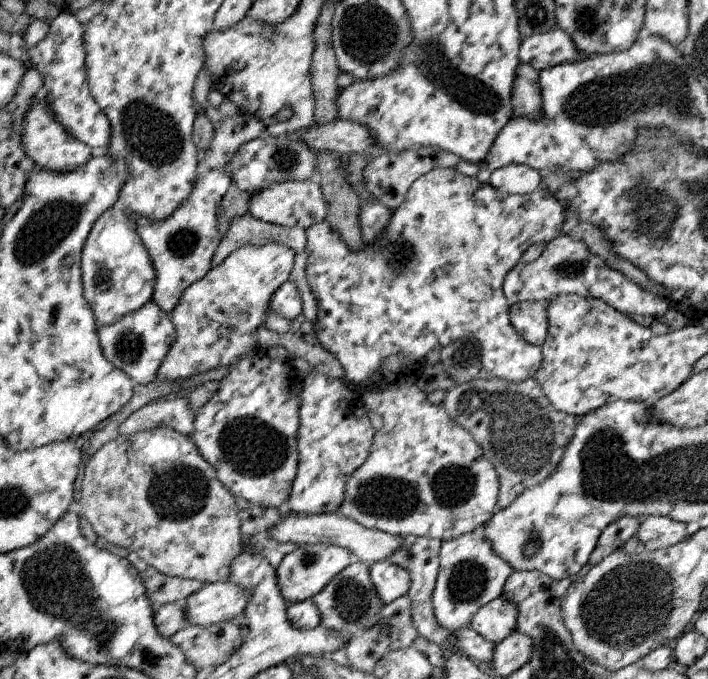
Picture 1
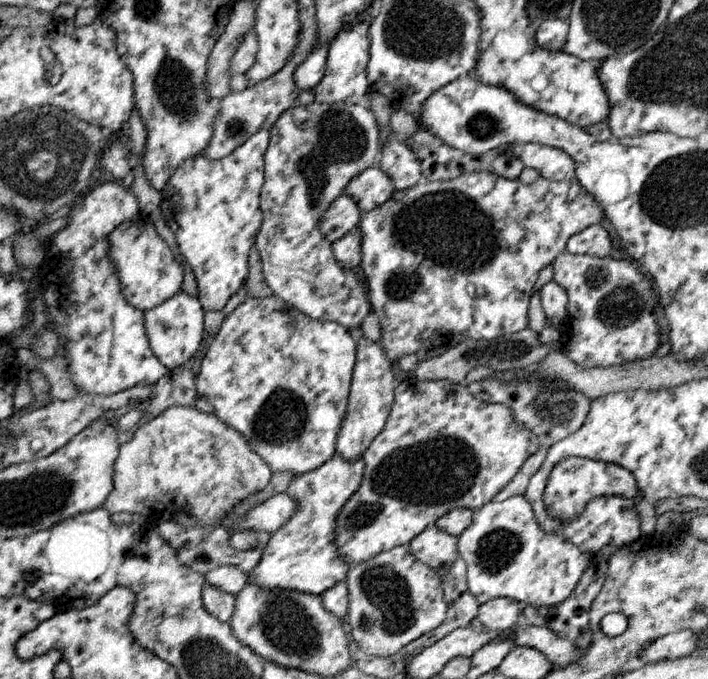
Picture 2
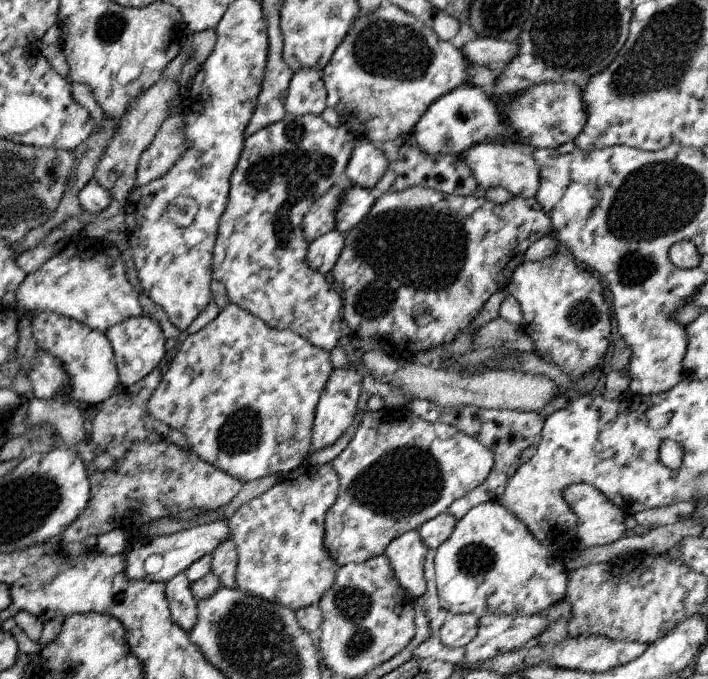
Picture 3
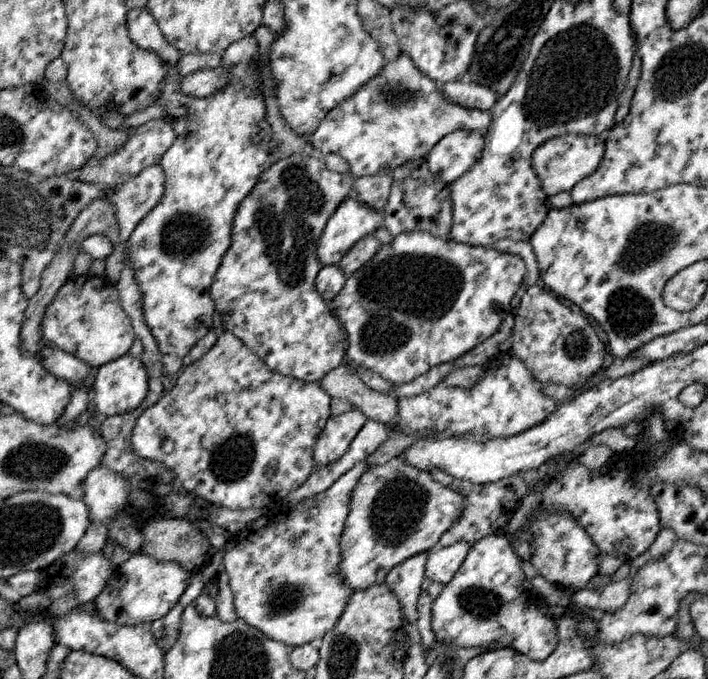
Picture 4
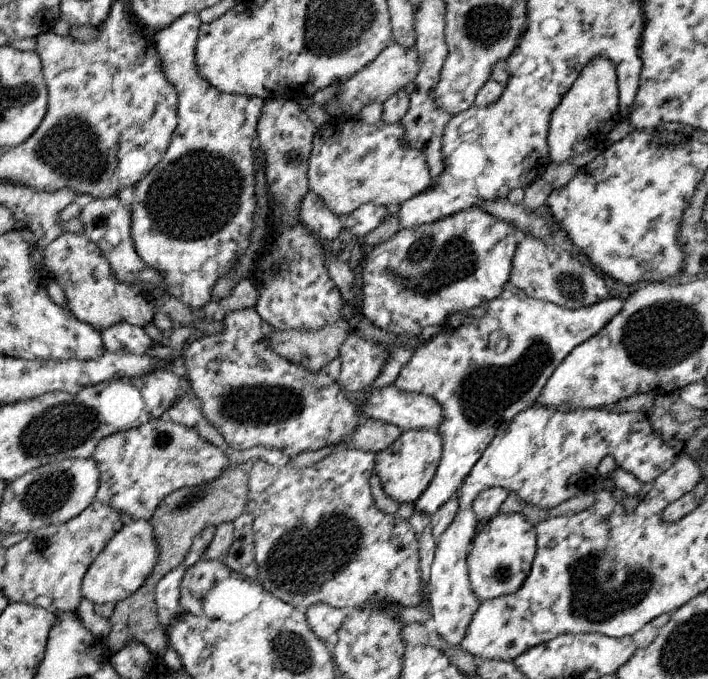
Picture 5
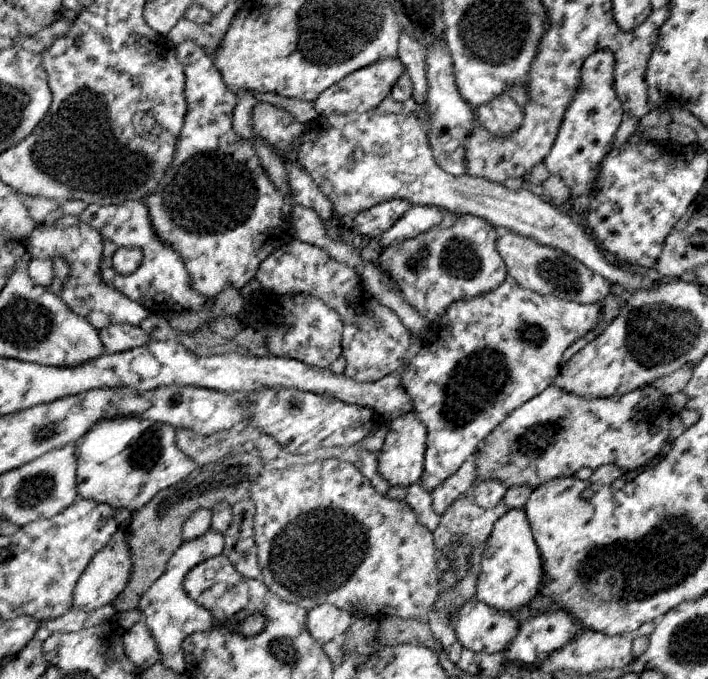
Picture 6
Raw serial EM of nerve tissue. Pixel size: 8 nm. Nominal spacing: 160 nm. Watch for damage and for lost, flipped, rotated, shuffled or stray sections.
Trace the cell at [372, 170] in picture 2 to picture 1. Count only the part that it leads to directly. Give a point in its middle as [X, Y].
[299, 204]

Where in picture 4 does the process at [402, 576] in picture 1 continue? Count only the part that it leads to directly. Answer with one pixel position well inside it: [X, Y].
[407, 580]

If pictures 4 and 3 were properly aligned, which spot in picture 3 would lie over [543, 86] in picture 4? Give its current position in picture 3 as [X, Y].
[539, 41]

